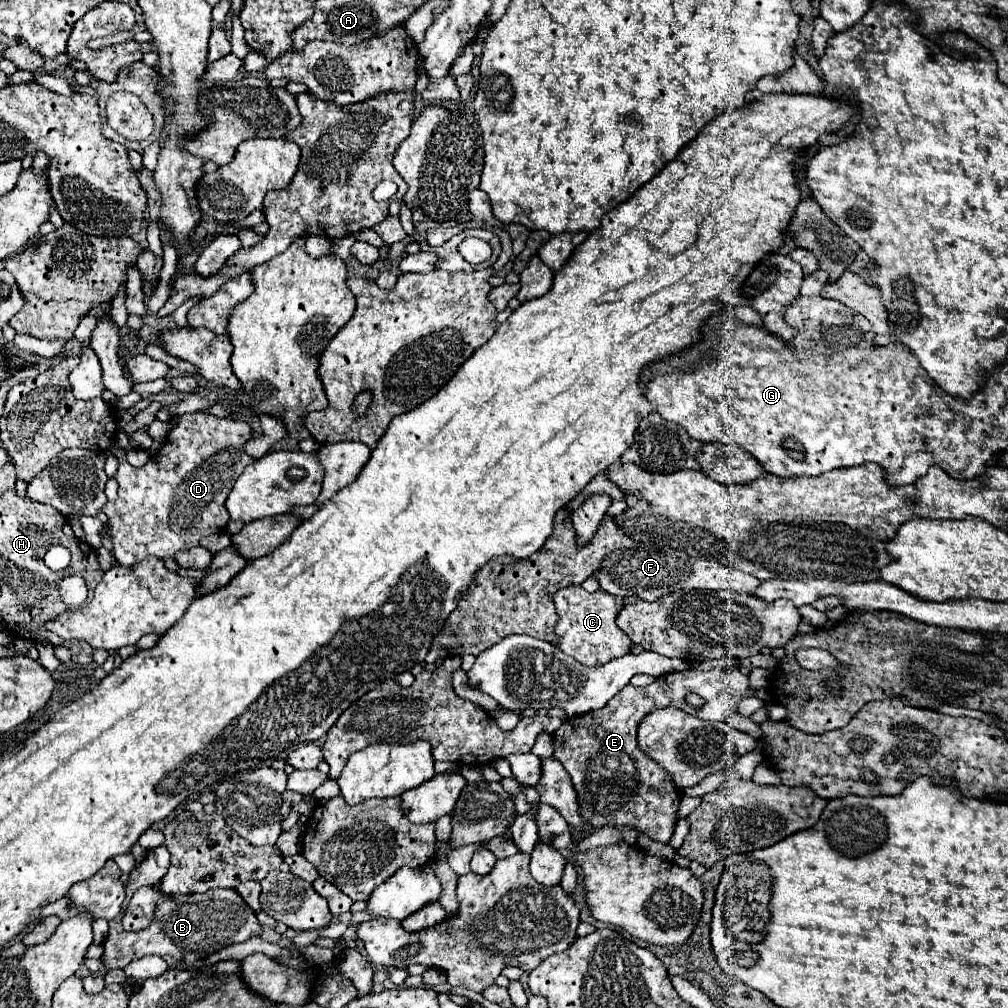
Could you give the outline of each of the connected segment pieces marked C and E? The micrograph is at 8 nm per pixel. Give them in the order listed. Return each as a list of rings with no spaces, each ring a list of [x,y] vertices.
[[[567,586],[555,594],[555,602],[559,614],[559,624],[555,626],[555,632],[559,636],[559,648],[565,654],[577,658],[585,666],[601,666],[629,652],[633,642],[615,624],[617,612],[624,606],[623,598],[611,596],[601,590],[589,594],[581,586]]]
[[[717,666],[709,672],[671,672],[657,678],[645,688],[637,688],[631,684],[625,686],[613,700],[609,700],[605,708],[569,718],[553,734],[555,758],[571,776],[579,796],[581,816],[589,820],[593,828],[635,826],[639,832],[657,842],[669,842],[669,838],[673,836],[681,790],[671,784],[669,776],[665,776],[657,762],[649,760],[649,756],[639,750],[635,730],[643,716],[651,714],[657,708],[673,706],[669,704],[669,698],[675,698],[675,692],[679,690],[703,696],[705,706],[693,708],[693,714],[711,722],[727,720],[735,714],[737,702],[745,694],[755,694],[753,690],[749,690],[749,676],[745,676],[737,666]]]

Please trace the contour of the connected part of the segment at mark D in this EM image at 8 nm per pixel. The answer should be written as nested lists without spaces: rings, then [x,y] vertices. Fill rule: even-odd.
[[[195,412],[179,418],[179,424],[167,434],[165,446],[153,454],[145,466],[133,468],[125,460],[125,450],[119,450],[119,470],[115,476],[119,484],[119,498],[115,502],[107,502],[103,508],[109,516],[115,560],[121,566],[133,566],[149,556],[173,558],[179,550],[197,546],[201,538],[225,532],[229,520],[225,500],[243,468],[255,462],[255,458],[245,452],[245,440],[249,438],[253,438],[253,428],[245,420],[217,418],[207,412]]]

